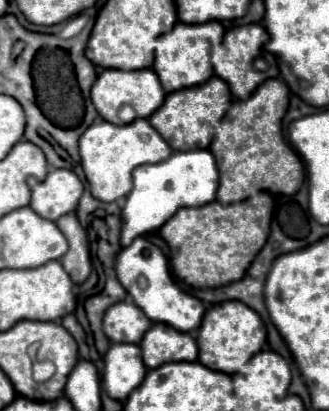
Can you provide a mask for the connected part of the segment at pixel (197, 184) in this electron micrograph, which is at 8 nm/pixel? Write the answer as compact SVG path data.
M207 149L175 151L169 159L153 165L139 165L133 171L133 189L121 209L121 247L131 245L135 237L157 231L175 211L183 207L201 207L215 201L219 173L215 157Z

